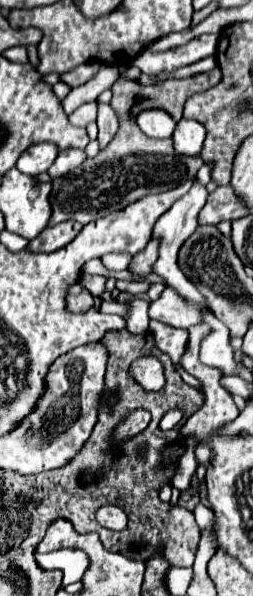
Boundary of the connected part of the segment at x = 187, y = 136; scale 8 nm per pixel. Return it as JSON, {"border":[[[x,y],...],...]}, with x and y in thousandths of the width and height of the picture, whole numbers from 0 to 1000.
{"border":[[[715,200],[676,233],[684,233],[692,257],[771,263],[787,260],[810,237],[810,213],[763,200]]]}

